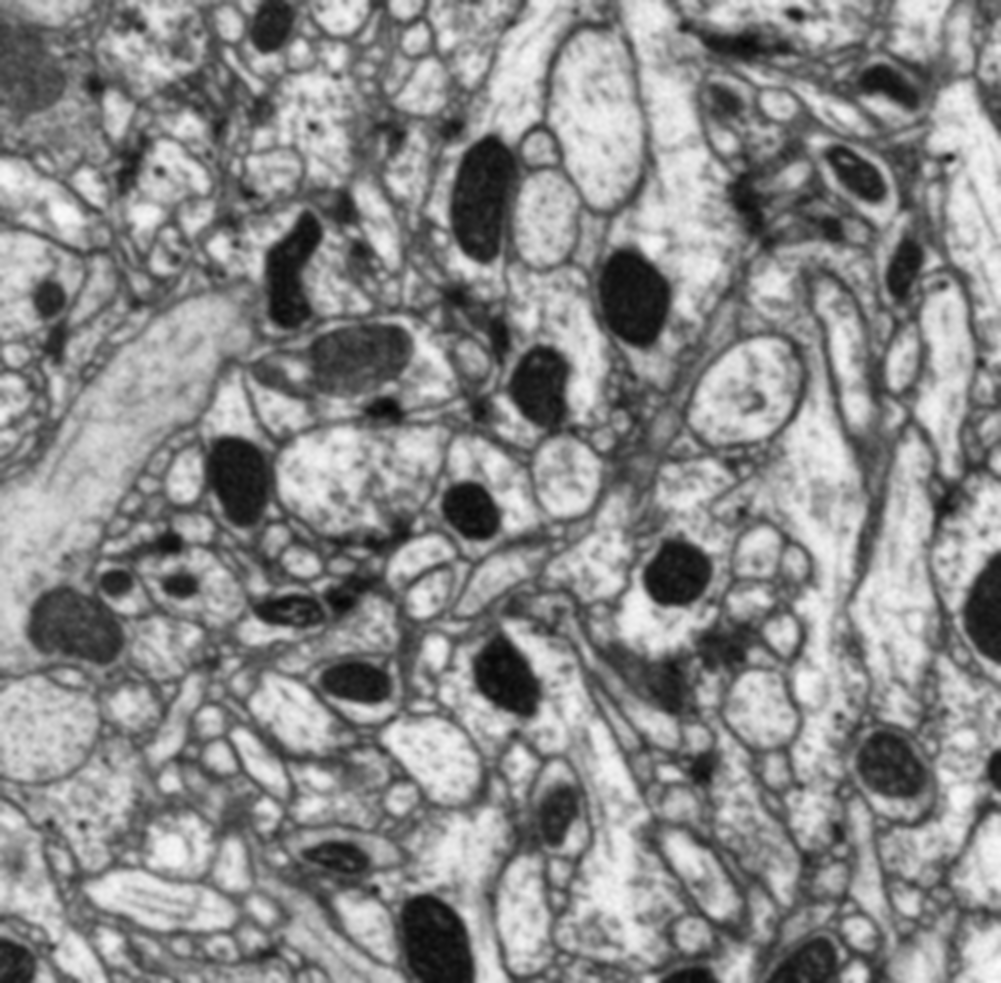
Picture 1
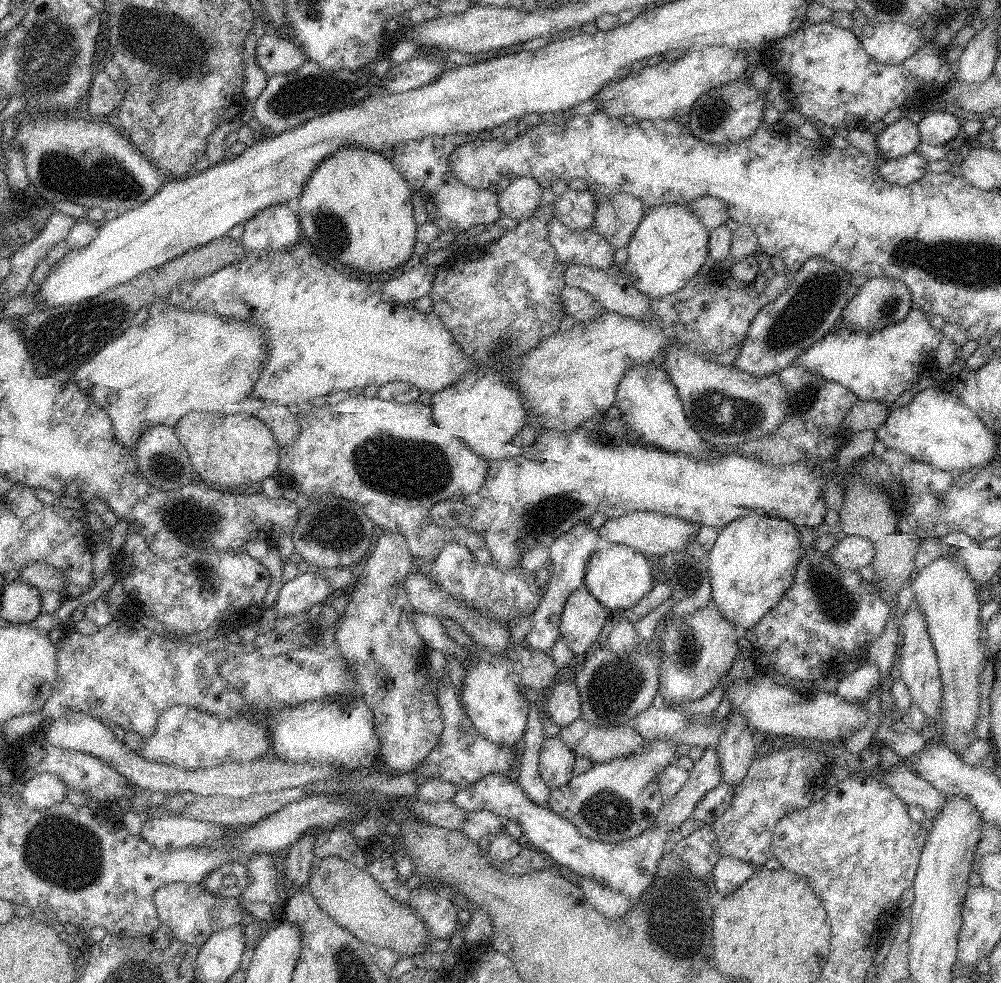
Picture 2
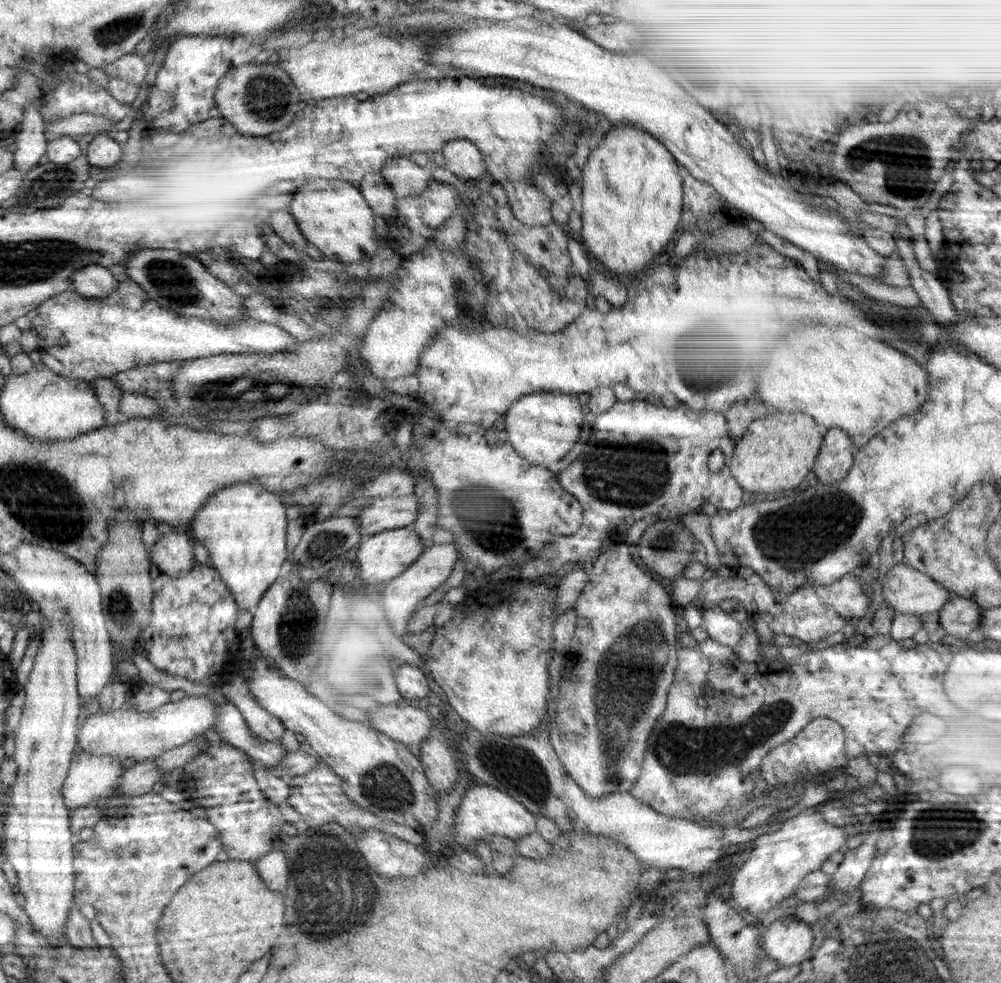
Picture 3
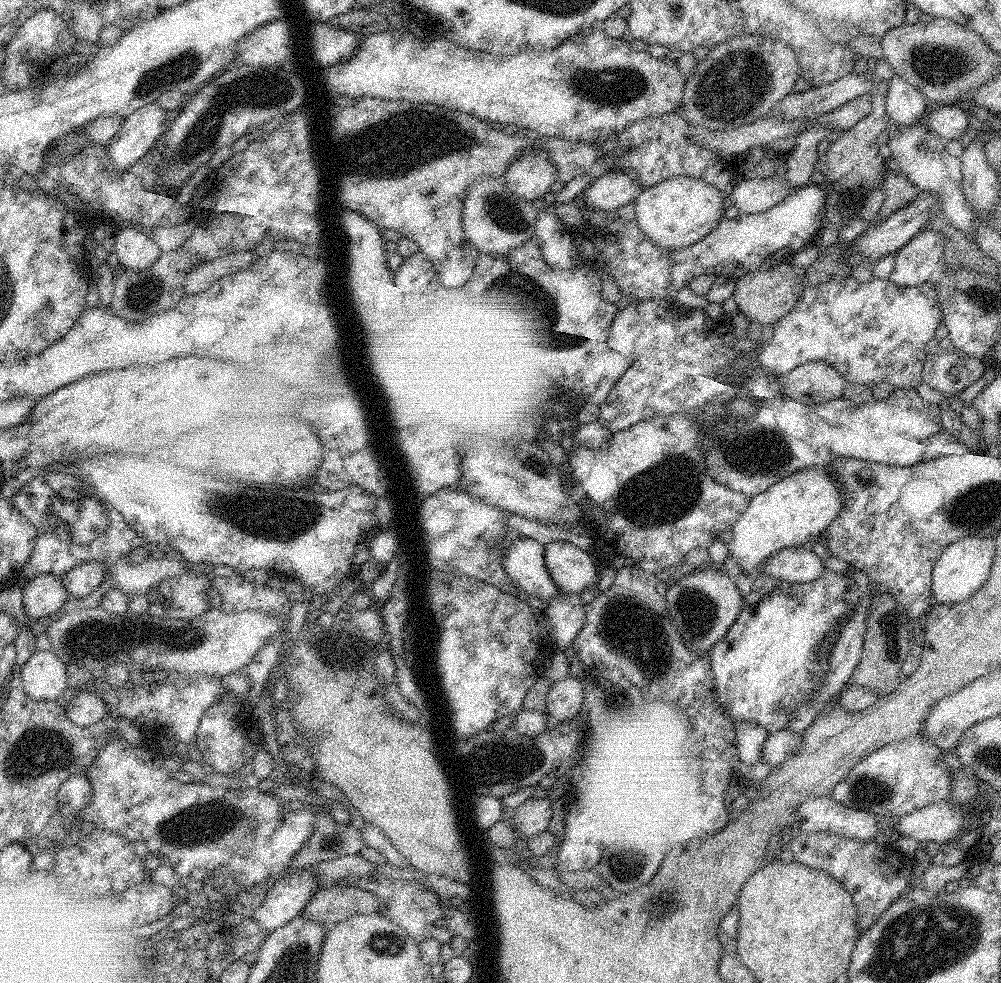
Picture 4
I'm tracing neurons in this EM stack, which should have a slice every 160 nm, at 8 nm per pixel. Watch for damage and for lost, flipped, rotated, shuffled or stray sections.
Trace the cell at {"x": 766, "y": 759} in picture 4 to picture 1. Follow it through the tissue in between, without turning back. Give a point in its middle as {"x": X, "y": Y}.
{"x": 217, "y": 760}

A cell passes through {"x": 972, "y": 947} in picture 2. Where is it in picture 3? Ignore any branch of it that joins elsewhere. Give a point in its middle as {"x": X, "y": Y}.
{"x": 0, "y": 928}

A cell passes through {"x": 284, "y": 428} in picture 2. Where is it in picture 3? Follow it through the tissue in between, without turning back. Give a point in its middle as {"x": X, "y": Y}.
{"x": 739, "y": 416}

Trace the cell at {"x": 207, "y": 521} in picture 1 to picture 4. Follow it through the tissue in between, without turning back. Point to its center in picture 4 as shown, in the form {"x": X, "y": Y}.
{"x": 532, "y": 818}

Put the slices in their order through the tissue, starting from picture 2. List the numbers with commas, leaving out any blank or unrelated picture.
2, 3, 1, 4

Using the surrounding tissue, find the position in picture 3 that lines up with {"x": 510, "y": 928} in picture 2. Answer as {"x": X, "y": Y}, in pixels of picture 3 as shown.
{"x": 502, "y": 947}

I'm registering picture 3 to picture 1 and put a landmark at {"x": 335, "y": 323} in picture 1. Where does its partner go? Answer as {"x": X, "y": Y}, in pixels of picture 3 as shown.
{"x": 659, "y": 699}

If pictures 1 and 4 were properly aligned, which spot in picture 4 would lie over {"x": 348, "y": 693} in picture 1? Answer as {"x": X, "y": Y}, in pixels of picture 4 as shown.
{"x": 701, "y": 634}

